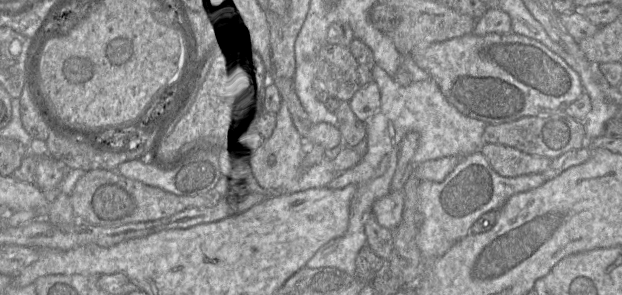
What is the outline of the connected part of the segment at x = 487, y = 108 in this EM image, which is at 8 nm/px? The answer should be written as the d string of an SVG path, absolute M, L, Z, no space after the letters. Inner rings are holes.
M513 32L508 34L490 33L478 36L473 33L446 40L443 42L432 43L425 47L417 47L409 54L418 67L425 70L437 85L447 101L463 115L485 122L487 125L507 123L518 120L522 117L540 116L543 114L555 114L563 111L569 104L577 100L584 92L580 76L573 70L559 55L548 49L537 40L528 38Z

